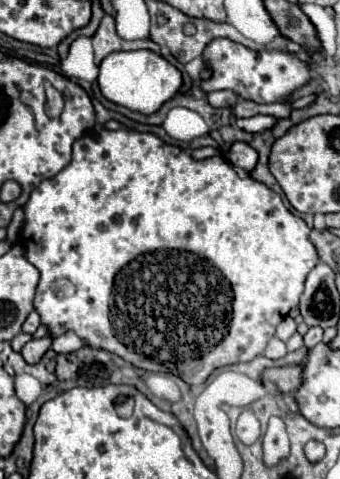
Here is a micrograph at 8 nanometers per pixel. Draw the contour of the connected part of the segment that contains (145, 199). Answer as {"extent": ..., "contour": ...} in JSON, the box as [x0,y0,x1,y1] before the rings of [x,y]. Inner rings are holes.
{"extent":[19,130,319,384],"contour":[[[99,130],[97,138],[85,134],[73,144],[71,164],[65,166],[55,178],[41,182],[29,202],[25,204],[25,226],[19,234],[19,244],[27,250],[29,262],[41,272],[41,280],[35,294],[35,310],[41,314],[41,322],[49,328],[53,336],[61,336],[73,330],[83,342],[93,348],[109,350],[111,354],[121,356],[137,368],[149,372],[177,374],[183,376],[187,384],[203,384],[207,376],[221,366],[249,362],[255,356],[263,354],[267,342],[275,336],[275,328],[289,314],[291,308],[299,304],[303,284],[307,274],[319,262],[317,250],[309,240],[309,226],[295,214],[291,214],[281,196],[269,190],[265,184],[253,180],[251,176],[239,176],[231,164],[221,156],[213,156],[201,162],[195,162],[179,146],[165,144],[155,134],[141,134],[131,130]],[[125,268],[125,288],[117,284],[119,272]],[[113,286],[115,288],[115,324],[111,322],[111,304],[113,304]]]}

